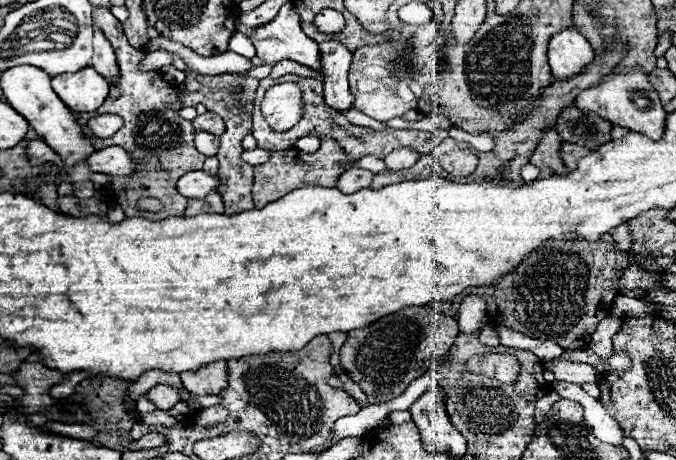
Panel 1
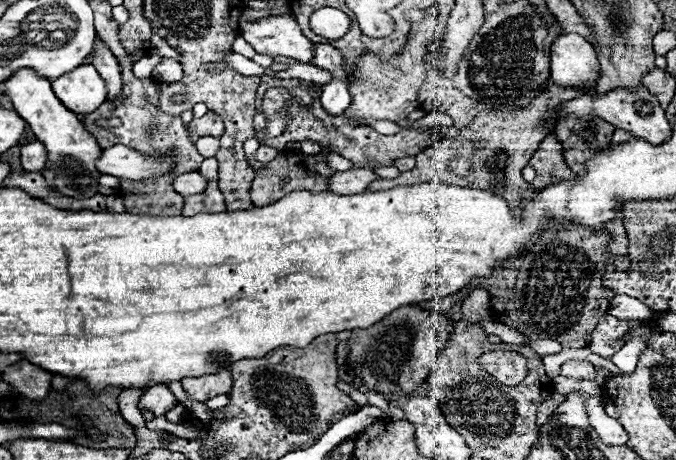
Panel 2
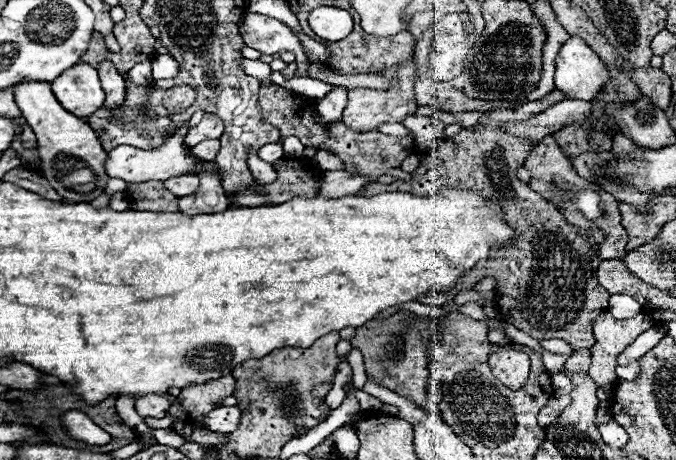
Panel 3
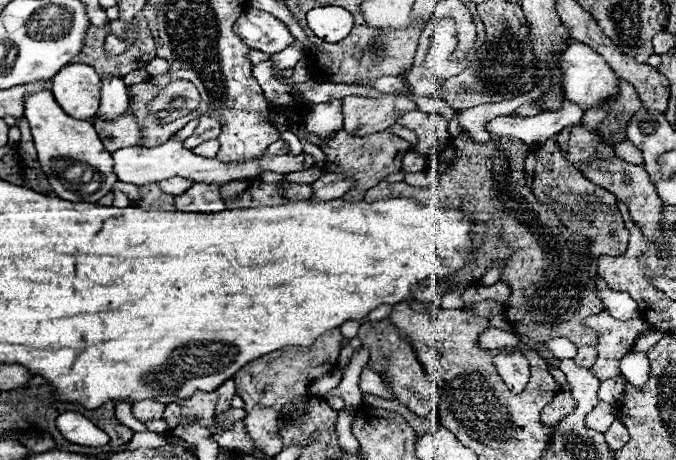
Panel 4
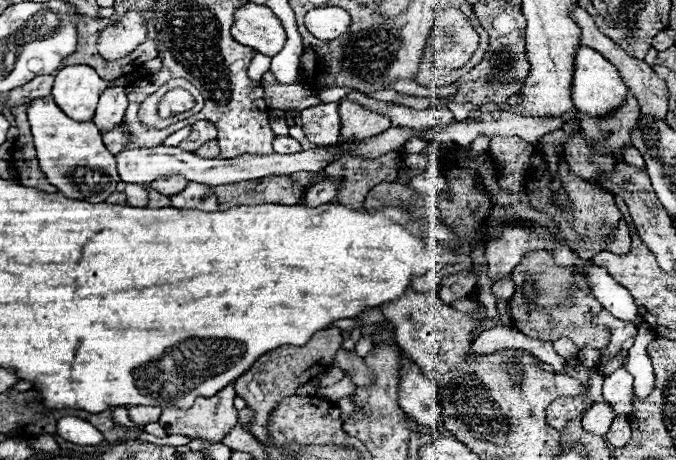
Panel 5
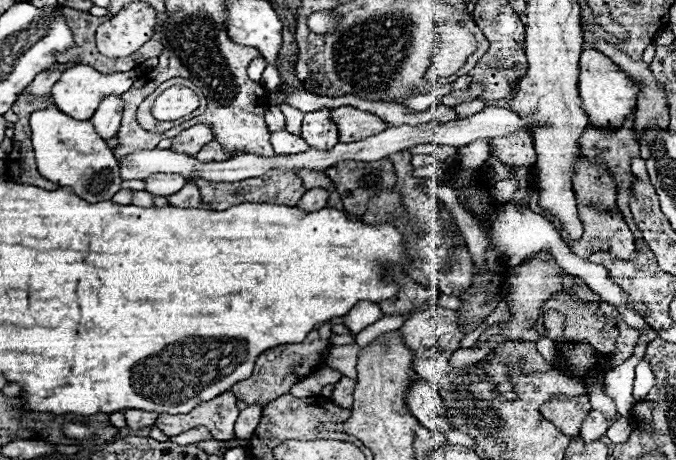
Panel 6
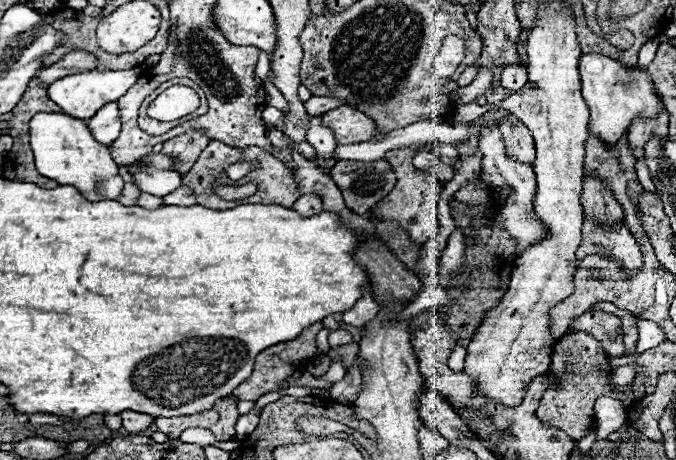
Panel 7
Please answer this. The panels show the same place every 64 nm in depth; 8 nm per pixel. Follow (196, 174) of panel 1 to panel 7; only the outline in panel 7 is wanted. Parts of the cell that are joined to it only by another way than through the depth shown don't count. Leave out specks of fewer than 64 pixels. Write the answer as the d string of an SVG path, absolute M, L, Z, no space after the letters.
M136 168L132 178L134 178L136 186L140 188L140 192L146 192L146 194L152 194L158 198L180 188L180 180L182 180L178 172L158 170L158 168Z

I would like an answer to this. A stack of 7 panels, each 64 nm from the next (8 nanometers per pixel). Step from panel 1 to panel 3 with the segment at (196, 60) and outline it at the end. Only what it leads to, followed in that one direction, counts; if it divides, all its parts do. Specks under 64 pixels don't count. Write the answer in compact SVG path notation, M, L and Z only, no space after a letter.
M244 58L244 60L242 60L242 68L244 68L250 76L258 78L260 82L272 82L272 78L270 78L272 70L270 70L270 64L268 64L268 62L262 62L262 60L248 60L248 58Z

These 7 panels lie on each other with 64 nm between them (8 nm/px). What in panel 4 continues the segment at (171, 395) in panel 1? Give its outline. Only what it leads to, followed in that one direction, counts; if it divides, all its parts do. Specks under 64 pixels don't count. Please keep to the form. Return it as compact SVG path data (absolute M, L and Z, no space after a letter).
M144 400L140 404L132 404L132 414L142 420L142 422L148 422L148 420L160 420L162 418L162 412L164 412L164 404L158 404L154 400Z

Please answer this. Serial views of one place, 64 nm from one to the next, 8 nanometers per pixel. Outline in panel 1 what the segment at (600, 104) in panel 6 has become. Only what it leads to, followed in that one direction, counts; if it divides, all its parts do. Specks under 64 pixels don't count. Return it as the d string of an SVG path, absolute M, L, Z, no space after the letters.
M572 28L554 34L548 42L548 64L554 70L554 80L566 80L566 76L582 72L592 58L594 50L590 42Z

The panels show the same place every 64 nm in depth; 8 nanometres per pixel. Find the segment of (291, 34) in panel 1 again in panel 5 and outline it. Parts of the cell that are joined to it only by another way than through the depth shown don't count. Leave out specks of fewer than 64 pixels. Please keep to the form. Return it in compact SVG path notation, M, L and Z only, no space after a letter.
M246 2L238 12L234 12L232 36L238 44L256 48L256 52L266 56L276 56L286 42L286 32L278 16L256 2Z

